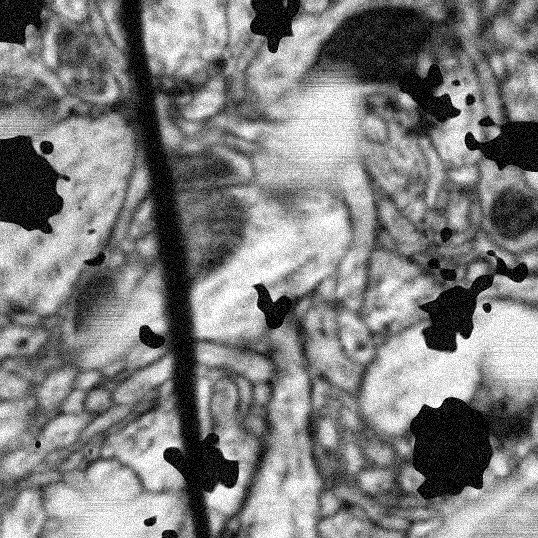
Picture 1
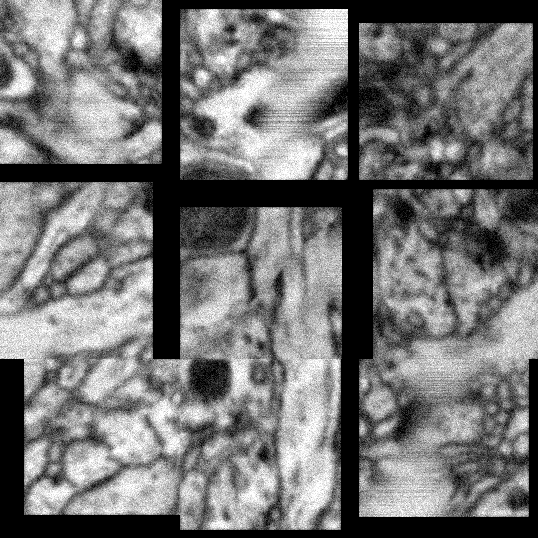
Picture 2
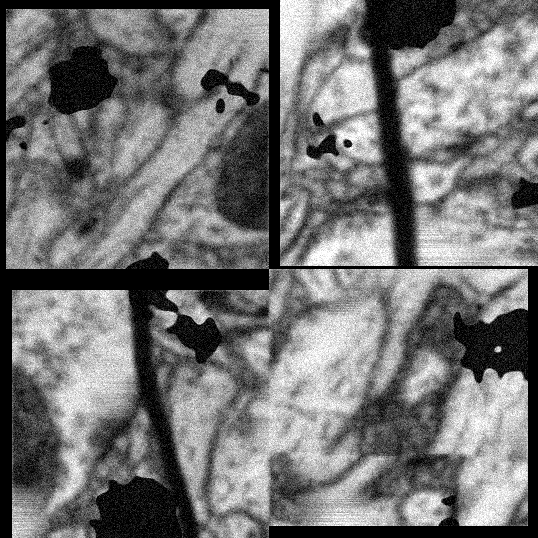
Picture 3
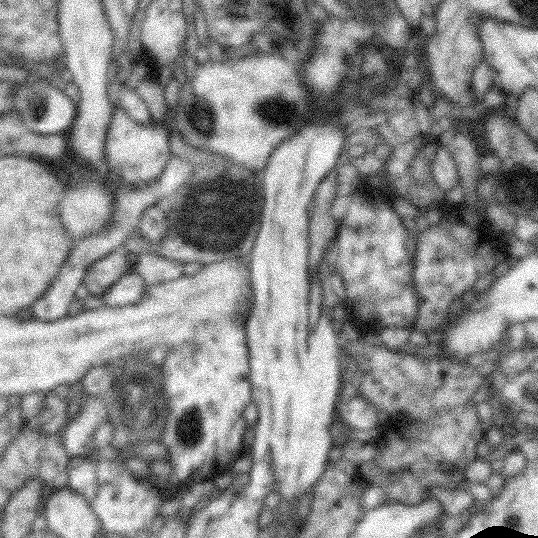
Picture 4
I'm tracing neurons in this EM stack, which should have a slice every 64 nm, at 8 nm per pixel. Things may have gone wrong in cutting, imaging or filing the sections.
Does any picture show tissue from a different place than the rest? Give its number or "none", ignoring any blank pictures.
3

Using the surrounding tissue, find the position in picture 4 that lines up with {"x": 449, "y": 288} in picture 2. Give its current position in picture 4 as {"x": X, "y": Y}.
{"x": 423, "y": 276}

